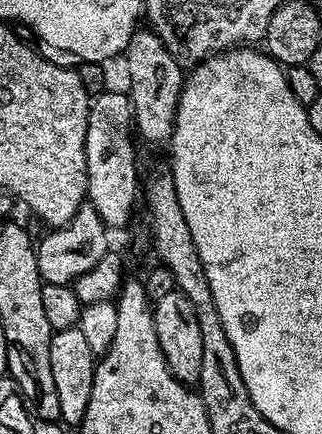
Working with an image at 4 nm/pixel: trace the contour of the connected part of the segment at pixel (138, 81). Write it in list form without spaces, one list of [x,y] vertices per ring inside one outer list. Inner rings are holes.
[[[149,28],[134,31],[124,55],[126,74],[130,77],[130,106],[134,110],[134,129],[137,137],[152,145],[169,143],[174,135],[174,117],[178,111],[178,101],[182,95],[184,67],[168,52],[164,40]]]

